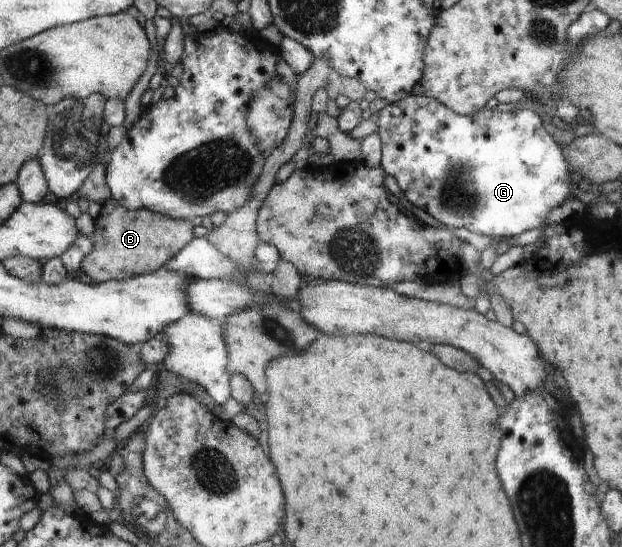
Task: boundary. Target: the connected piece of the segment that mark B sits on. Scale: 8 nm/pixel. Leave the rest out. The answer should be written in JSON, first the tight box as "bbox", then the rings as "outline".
{"bbox":[81,197,193,283],"outline":[[[113,197],[101,205],[101,212],[94,220],[93,250],[81,262],[81,272],[85,272],[89,278],[98,283],[105,281],[129,279],[142,274],[151,274],[161,267],[165,267],[183,247],[189,246],[193,238],[193,226],[191,221],[179,220],[169,216],[163,216],[147,209],[131,211],[119,204]]]}

